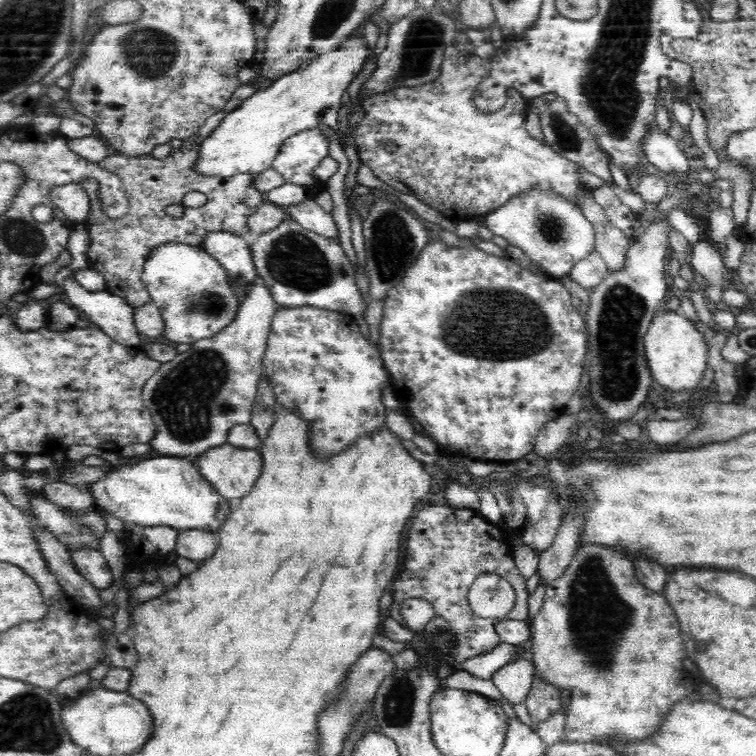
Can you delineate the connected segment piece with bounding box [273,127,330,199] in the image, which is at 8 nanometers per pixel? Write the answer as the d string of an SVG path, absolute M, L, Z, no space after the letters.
M318 127L312 128L284 140L273 160L273 167L282 174L286 183L304 187L313 199L320 189L325 188L314 179L314 168L328 156L328 150L328 136Z

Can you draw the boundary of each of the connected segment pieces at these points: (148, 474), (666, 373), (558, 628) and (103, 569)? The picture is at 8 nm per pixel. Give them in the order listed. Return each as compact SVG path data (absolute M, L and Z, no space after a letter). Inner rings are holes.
M162 454L143 458L148 460L106 468L106 476L92 483L90 488L95 509L103 515L119 518L124 523L174 527L179 530L202 529L217 534L231 514L229 500L216 492L200 475L197 466L184 458Z
M661 307L649 324L644 346L651 378L660 388L671 388L674 392L694 392L699 388L707 367L708 346L703 334L681 311Z
M584 545L578 548L568 568L556 580L552 580L545 588L543 606L540 613L531 622L532 661L535 668L535 676L548 684L553 684L562 690L568 690L571 694L571 702L567 707L567 716L571 719L571 729L565 732L564 741L595 742L604 740L604 736L620 736L620 740L644 740L644 736L652 736L660 724L664 724L664 716L668 716L672 704L676 700L700 700L696 692L696 683L683 671L682 660L686 658L684 640L680 636L680 627L674 610L669 606L667 598L662 593L646 590L644 585L634 574L634 564L626 558L624 550L608 546Z
M80 548L71 553L76 570L96 589L108 588L114 581L108 562L101 551Z

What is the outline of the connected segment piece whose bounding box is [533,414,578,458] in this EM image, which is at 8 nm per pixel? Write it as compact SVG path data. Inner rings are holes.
M578 414L574 416L560 416L554 420L549 420L542 426L542 430L538 432L534 452L541 458L542 456L556 452L565 443L569 442L570 428L578 422Z

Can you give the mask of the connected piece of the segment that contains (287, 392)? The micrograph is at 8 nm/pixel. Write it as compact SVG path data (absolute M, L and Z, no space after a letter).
M282 307L277 309L272 318L271 331L268 335L267 347L263 356L264 372L267 376L269 385L274 391L277 404L281 404L290 412L298 413L307 423L310 424L311 452L318 457L336 456L342 449L348 448L356 440L356 436L368 436L369 433L376 432L377 429L387 428L386 424L386 406L382 403L382 390L387 386L393 386L390 380L389 372L383 365L383 360L379 355L376 345L370 339L364 336L359 325L355 322L352 315L347 315L338 311L320 310L316 307Z

